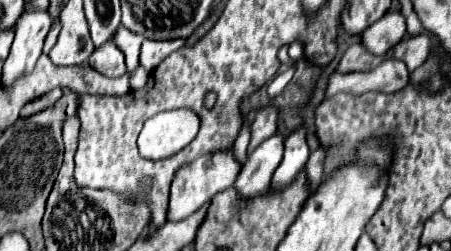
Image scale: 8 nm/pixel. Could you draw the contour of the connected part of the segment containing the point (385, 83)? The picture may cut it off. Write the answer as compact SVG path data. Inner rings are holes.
M390 58L370 72L350 72L350 74L332 72L326 84L326 98L332 98L338 92L348 92L354 96L366 92L392 94L404 88L406 84L408 84L406 64L396 58Z

